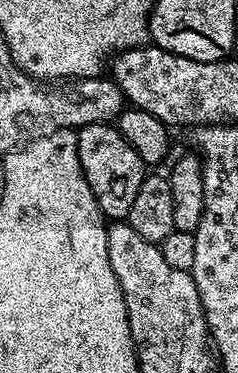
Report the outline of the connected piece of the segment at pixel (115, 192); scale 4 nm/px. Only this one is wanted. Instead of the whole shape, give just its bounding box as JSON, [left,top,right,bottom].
[76,123,144,222]

